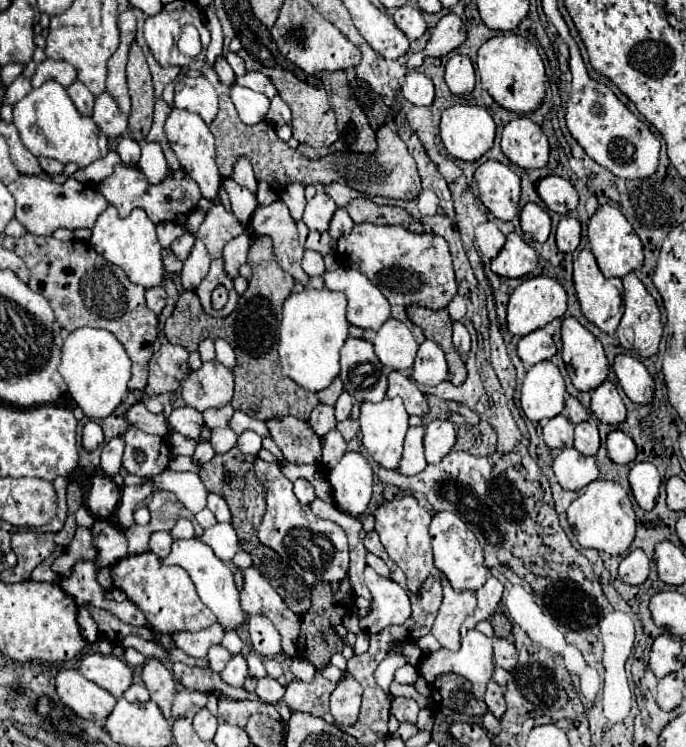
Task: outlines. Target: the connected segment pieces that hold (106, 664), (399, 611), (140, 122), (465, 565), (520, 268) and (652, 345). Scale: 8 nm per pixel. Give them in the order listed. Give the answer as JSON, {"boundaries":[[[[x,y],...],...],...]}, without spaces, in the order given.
{"boundaries":[[[[91,653],[81,661],[79,673],[93,681],[95,685],[107,689],[113,697],[121,697],[125,689],[131,685],[131,669],[125,661],[113,657],[113,655],[101,655]]],[[[371,567],[365,569],[365,583],[371,593],[371,609],[359,619],[363,633],[379,633],[389,625],[401,625],[411,615],[407,593],[391,579],[377,575]]],[[[137,43],[131,45],[129,63],[127,63],[127,85],[131,95],[131,113],[127,135],[137,143],[143,143],[153,121],[155,93],[151,85],[151,73],[145,61],[145,55]]],[[[449,511],[435,513],[429,533],[433,539],[435,567],[447,575],[453,589],[455,591],[463,591],[463,589],[477,591],[489,577],[489,569],[483,565],[483,547],[479,545],[477,537],[467,529],[467,525],[455,513],[449,513]]],[[[509,233],[501,253],[493,259],[491,269],[501,277],[523,277],[535,271],[539,257],[531,245],[527,245],[517,233]]],[[[629,273],[623,277],[623,287],[625,287],[625,313],[623,313],[623,319],[617,327],[617,337],[619,337],[619,343],[639,355],[639,357],[653,357],[657,355],[657,349],[659,349],[659,341],[661,341],[661,331],[663,331],[663,325],[661,325],[661,313],[659,313],[659,307],[655,303],[655,299],[651,297],[651,293],[645,289],[645,285],[637,279],[635,273]]]]}

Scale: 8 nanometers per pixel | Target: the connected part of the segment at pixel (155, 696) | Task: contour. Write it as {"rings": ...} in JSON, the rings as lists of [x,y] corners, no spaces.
{"rings":[[[149,659],[143,667],[143,683],[151,693],[151,701],[159,705],[163,715],[171,721],[171,703],[175,697],[175,679],[173,673],[157,659]]]}

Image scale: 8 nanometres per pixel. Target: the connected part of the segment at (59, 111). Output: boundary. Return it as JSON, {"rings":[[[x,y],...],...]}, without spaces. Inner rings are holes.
{"rings":[[[47,81],[39,89],[31,89],[27,97],[13,105],[13,123],[19,129],[23,145],[35,157],[57,159],[59,163],[77,163],[79,169],[85,169],[93,161],[109,153],[109,143],[105,133],[97,129],[97,123],[91,117],[79,113],[73,105],[67,89],[57,81]]]}

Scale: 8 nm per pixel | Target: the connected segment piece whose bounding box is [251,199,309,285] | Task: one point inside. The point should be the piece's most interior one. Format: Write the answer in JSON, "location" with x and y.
{"location":[275,221]}

